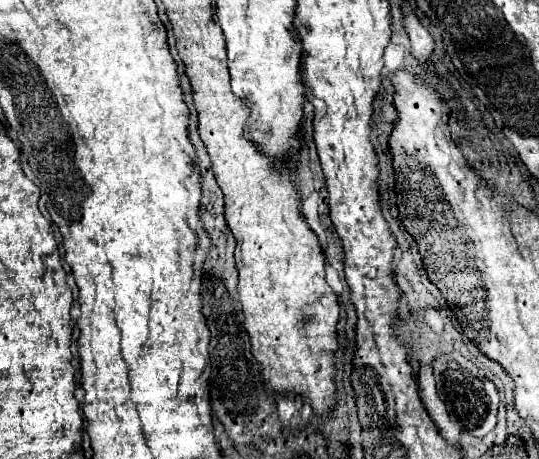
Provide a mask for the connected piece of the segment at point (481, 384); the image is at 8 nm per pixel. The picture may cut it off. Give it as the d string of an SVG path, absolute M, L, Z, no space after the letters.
M457 350L439 354L433 360L433 370L435 370L435 380L437 380L437 394L445 402L451 422L459 424L461 430L469 432L471 436L483 438L485 434L489 434L497 424L499 400L497 400L495 384L489 378L485 378L479 372L479 368L473 362L465 360L461 352Z

